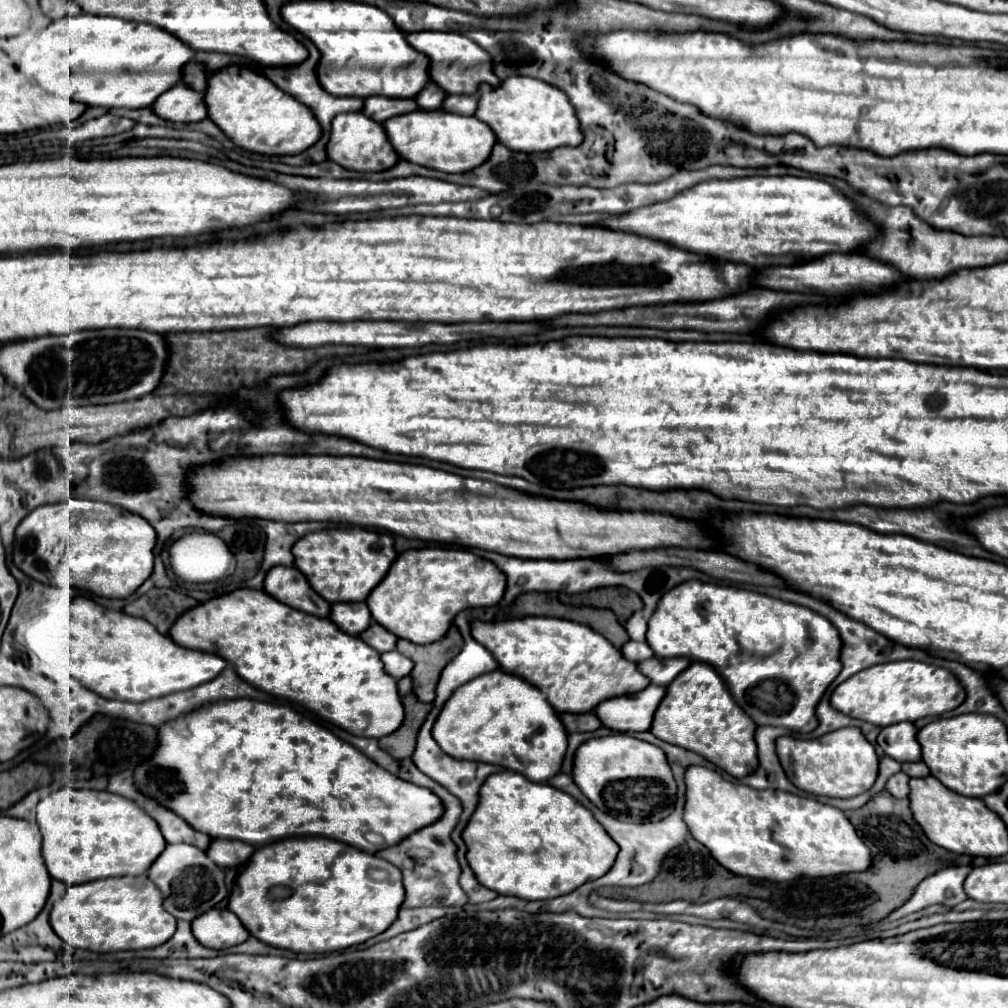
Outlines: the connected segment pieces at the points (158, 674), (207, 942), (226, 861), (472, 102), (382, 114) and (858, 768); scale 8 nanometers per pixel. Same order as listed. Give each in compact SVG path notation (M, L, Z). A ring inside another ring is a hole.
M73 598L73 618L65 664L75 680L111 700L145 702L189 690L217 678L227 666L215 654L175 644L143 618L107 610L89 598Z
M209 910L191 922L193 936L207 948L223 950L249 938L249 932L231 910Z
M215 838L207 850L209 858L217 862L217 866L221 868L245 866L253 852L255 852L255 846L241 840L229 840L229 838Z
M447 96L447 100L443 102L443 110L447 112L455 112L455 114L463 114L463 116L473 116L479 104L479 96Z
M385 96L365 98L365 108L363 108L363 112L369 114L369 118L373 118L375 122L385 122L393 116L409 114L413 110L417 110L415 100L395 100L395 98L385 98Z
M841 728L817 740L783 736L777 740L777 754L787 778L803 792L829 798L853 798L867 792L879 772L879 756L859 728Z

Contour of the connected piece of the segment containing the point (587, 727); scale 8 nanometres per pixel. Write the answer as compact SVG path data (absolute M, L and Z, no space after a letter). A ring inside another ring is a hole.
M561 714L561 722L569 732L593 732L601 728L601 720L595 714Z

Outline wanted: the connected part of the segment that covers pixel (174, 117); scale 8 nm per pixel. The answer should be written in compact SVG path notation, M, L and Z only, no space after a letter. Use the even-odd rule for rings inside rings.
M177 84L157 98L155 114L171 122L201 122L207 118L207 104L195 90L185 90Z

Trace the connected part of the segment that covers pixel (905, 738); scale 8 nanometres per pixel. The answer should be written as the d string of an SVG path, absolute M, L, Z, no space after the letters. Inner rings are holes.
M901 722L901 726L887 726L881 730L877 744L887 756L897 762L917 762L921 760L921 746L917 742L917 728L911 722Z

